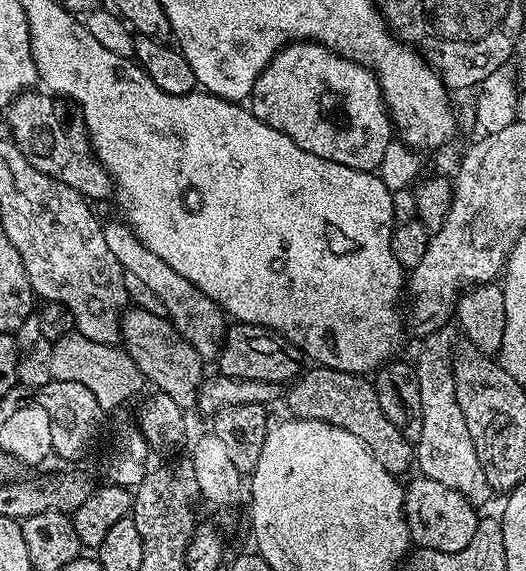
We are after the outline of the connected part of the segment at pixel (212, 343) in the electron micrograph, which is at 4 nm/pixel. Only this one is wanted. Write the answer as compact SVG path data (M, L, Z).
M116 220L110 223L108 221L103 231L105 240L109 243L109 252L117 256L117 264L121 264L124 274L138 276L143 283L149 284L149 289L157 296L157 300L165 304L166 318L174 324L177 332L181 332L181 336L185 336L185 340L189 340L189 344L193 344L200 358L218 359L225 333L225 315L219 305L209 300L209 296L205 296L205 292L198 290L192 282L185 280L185 276L177 276L177 272L173 272L173 268L169 268L169 264L161 260L161 256L149 252L149 248L145 248L145 244L136 237L126 222Z

